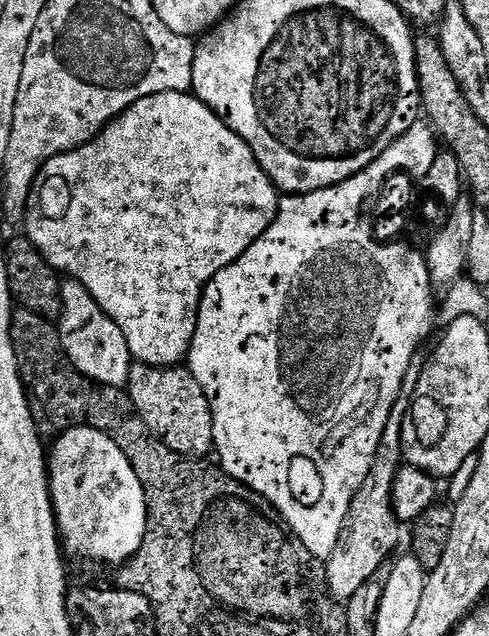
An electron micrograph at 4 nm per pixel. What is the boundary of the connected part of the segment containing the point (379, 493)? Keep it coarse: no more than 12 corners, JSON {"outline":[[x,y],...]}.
{"outline":[[426,361],[410,363],[370,475],[326,559],[329,590],[349,597],[400,541],[392,489],[402,431]]}

